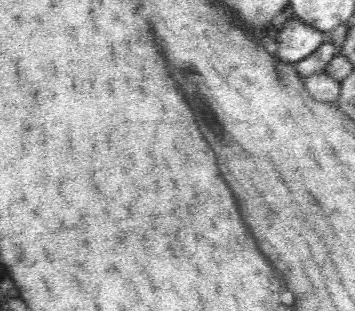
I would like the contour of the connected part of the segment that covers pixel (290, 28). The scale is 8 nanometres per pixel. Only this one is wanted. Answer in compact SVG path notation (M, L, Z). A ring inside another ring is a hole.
M299 18L287 19L275 36L277 55L283 62L295 64L307 57L326 38L320 30L306 25Z

